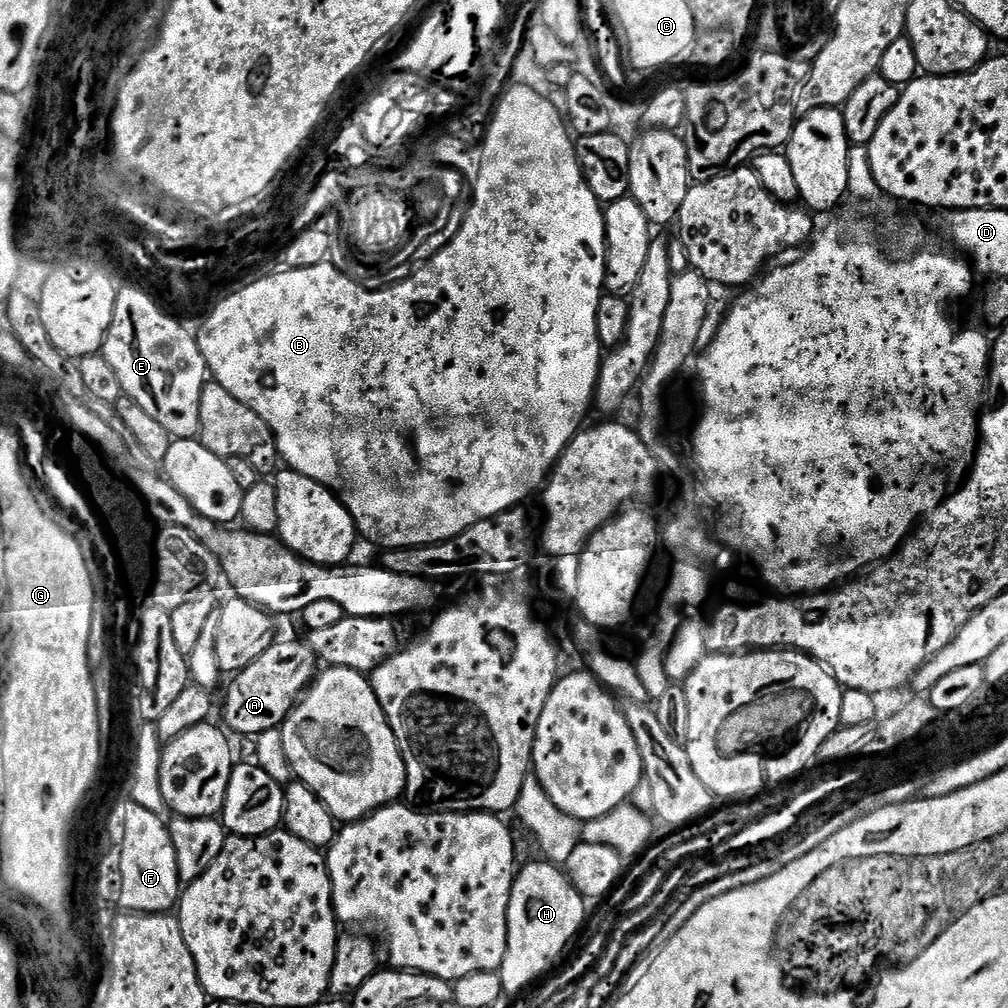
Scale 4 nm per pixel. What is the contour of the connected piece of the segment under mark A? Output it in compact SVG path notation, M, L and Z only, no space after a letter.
M280 640L271 644L256 661L231 677L232 685L224 696L223 723L227 731L257 738L264 731L279 729L317 675L318 661L307 643Z

